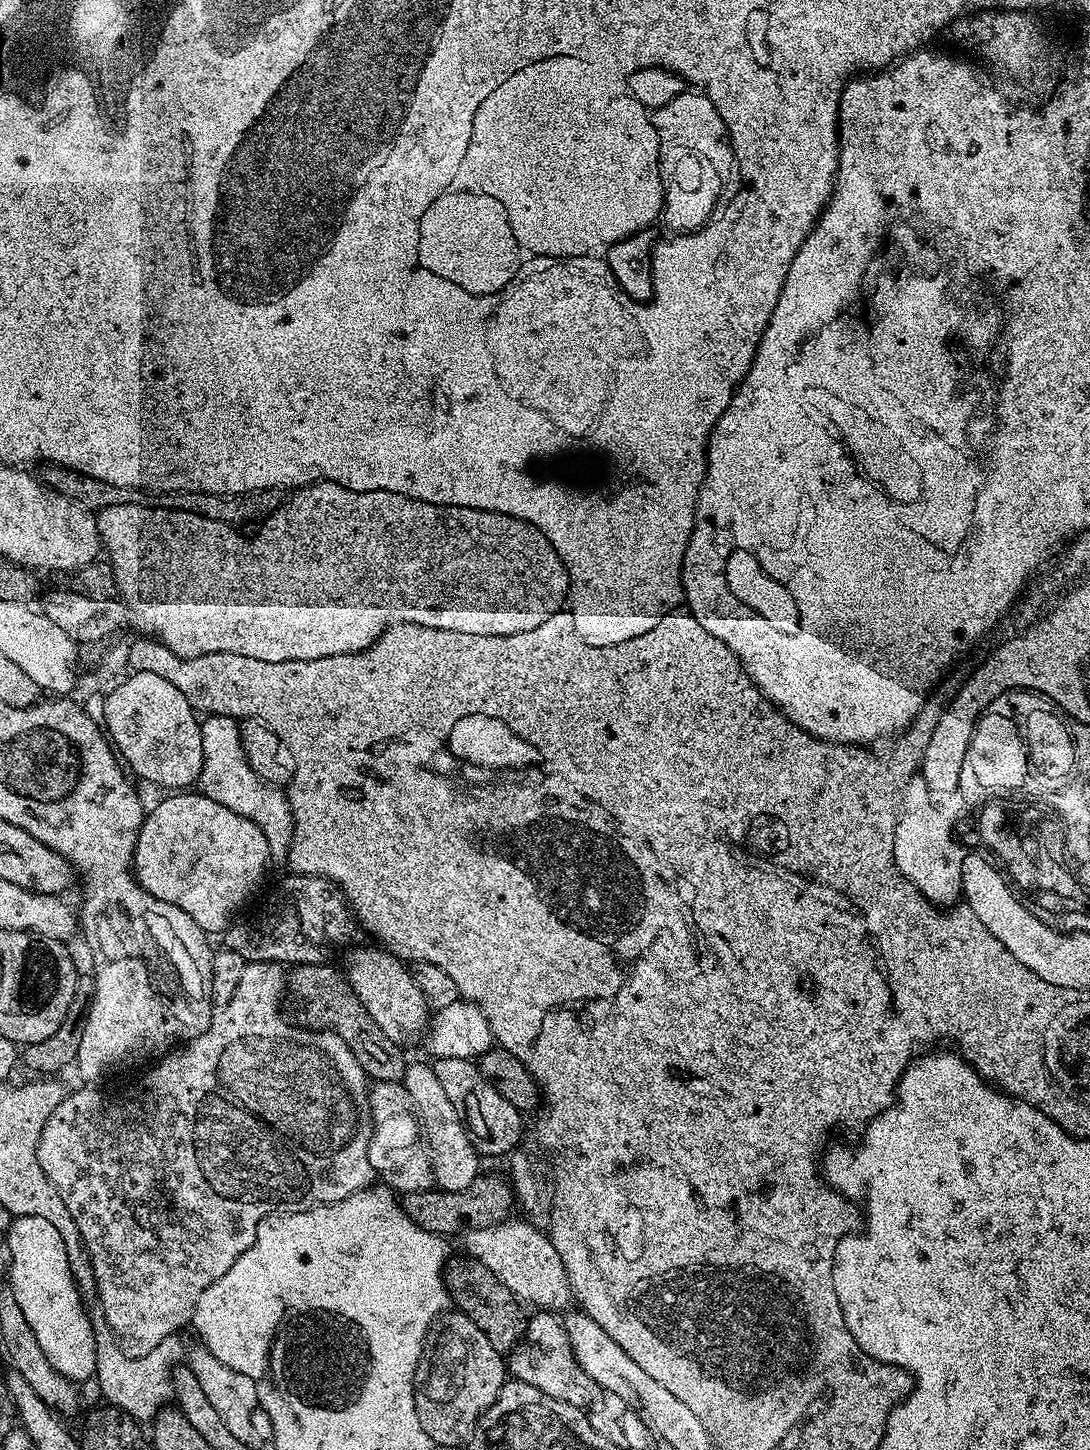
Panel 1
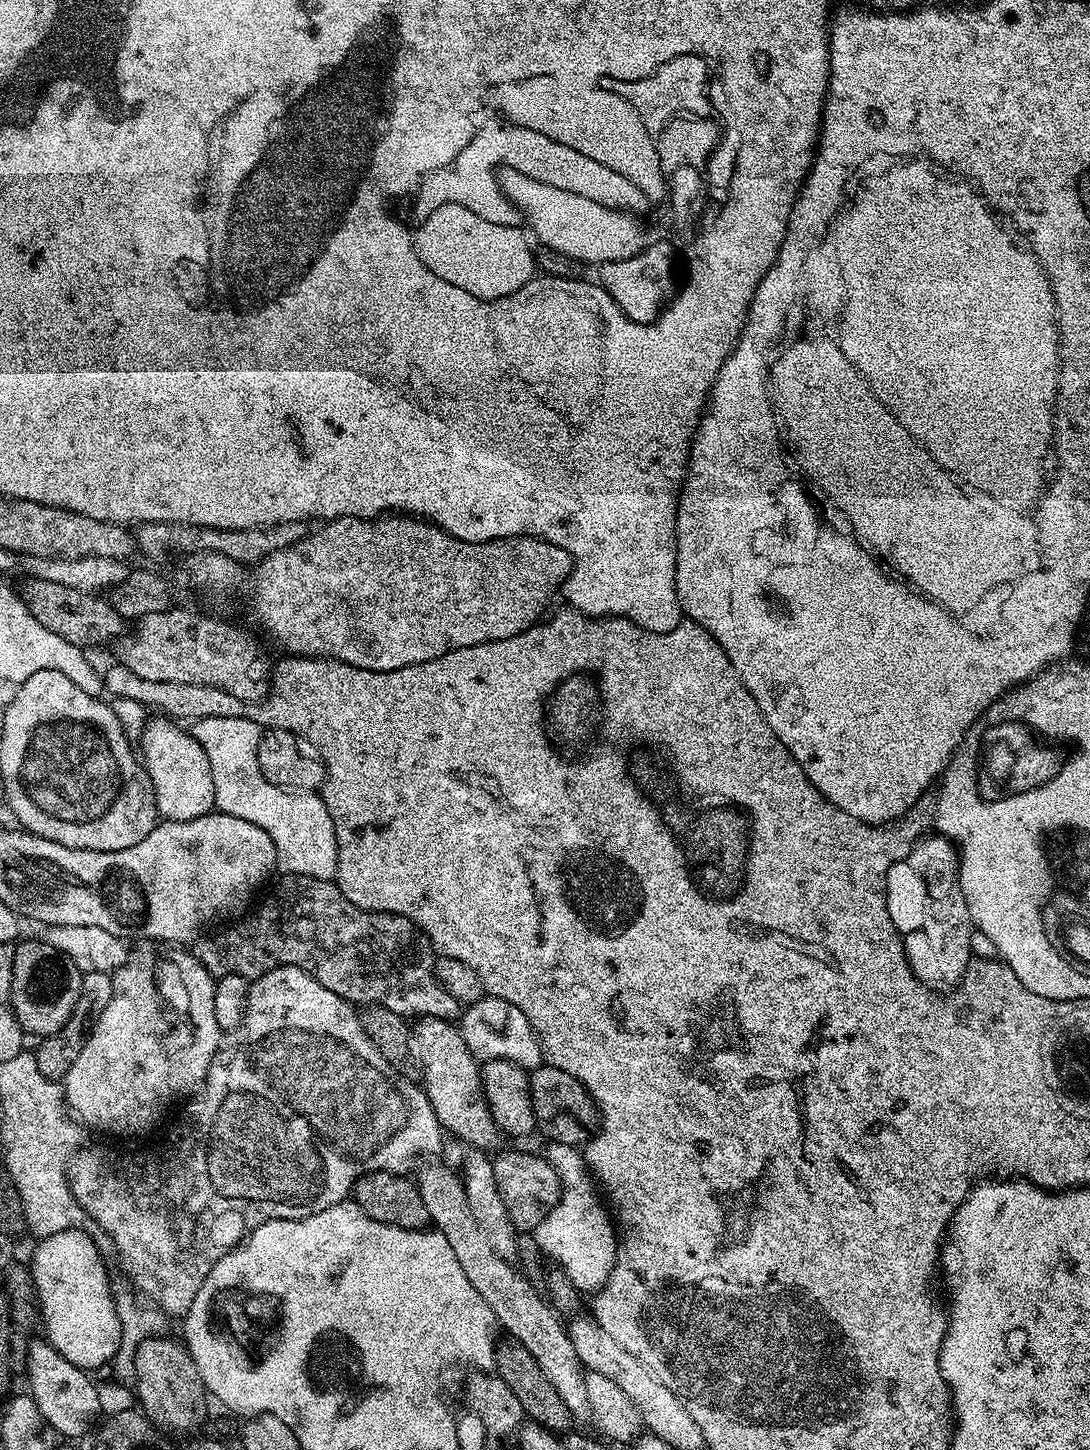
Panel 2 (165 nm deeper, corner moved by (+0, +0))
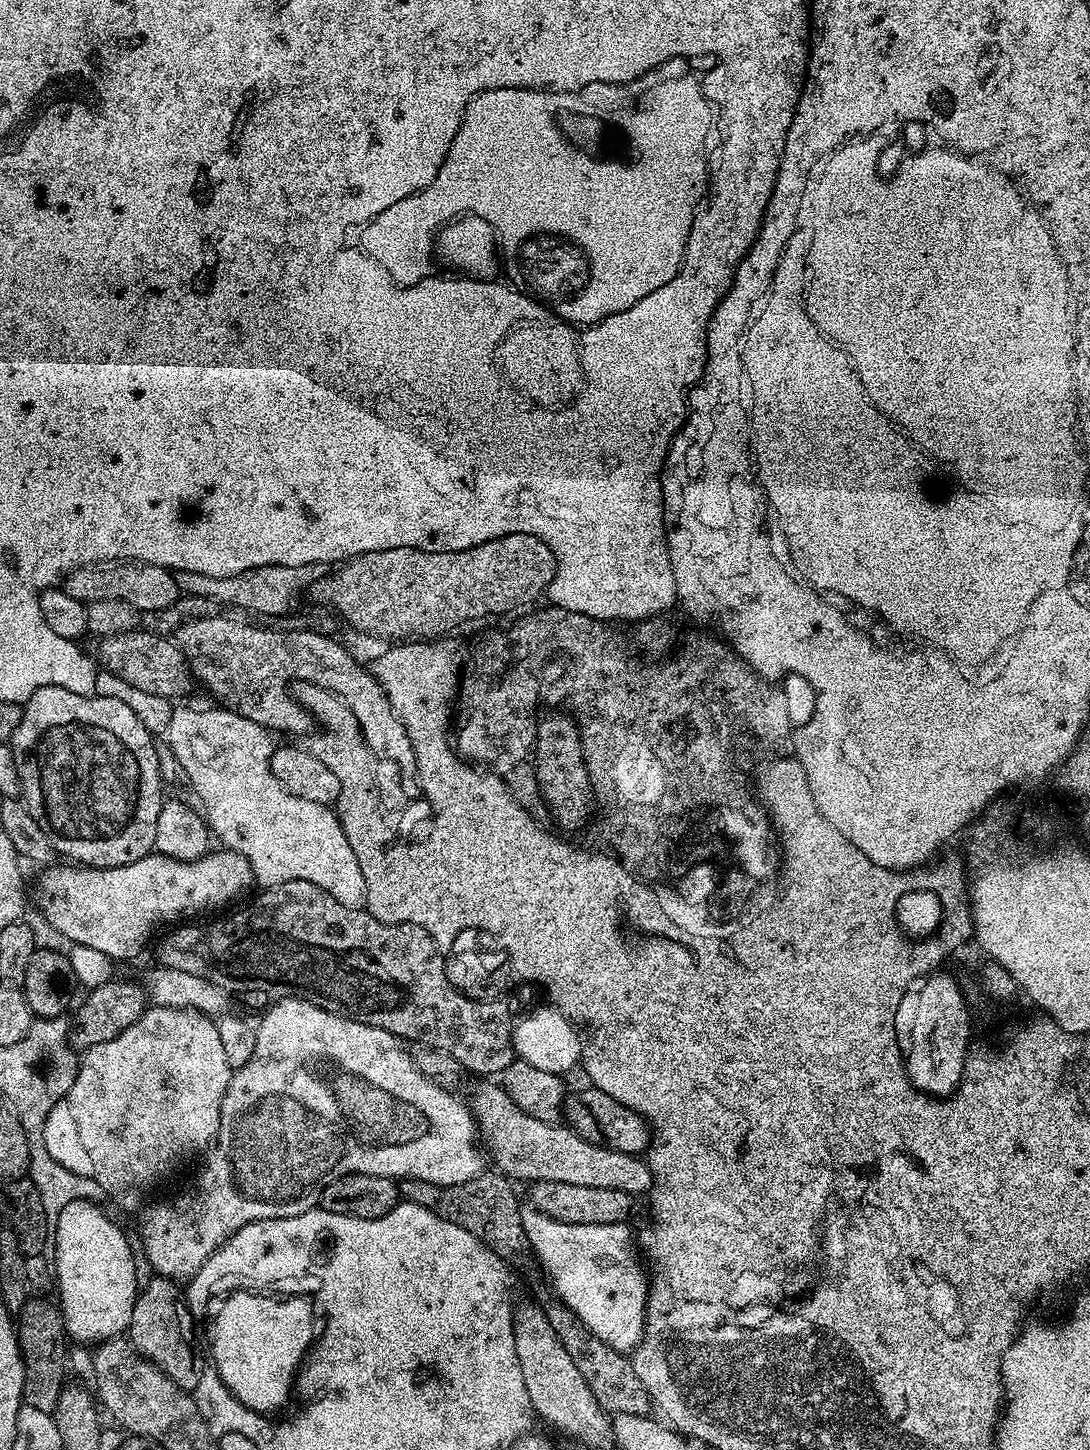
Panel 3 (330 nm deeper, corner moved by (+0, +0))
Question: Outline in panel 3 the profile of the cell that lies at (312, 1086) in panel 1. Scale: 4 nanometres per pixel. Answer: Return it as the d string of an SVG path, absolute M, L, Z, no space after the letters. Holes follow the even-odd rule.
M297 996L276 1001L261 1016L264 1017L256 1024L254 1054L250 1054L250 1062L235 1069L232 1081L226 1086L226 1094L222 1098L218 1134L212 1147L203 1157L204 1165L201 1166L200 1173L196 1176L196 1196L180 1196L173 1204L156 1204L149 1210L148 1217L144 1220L144 1233L141 1234L140 1240L144 1243L148 1264L153 1268L151 1271L157 1276L167 1276L169 1280L177 1282L191 1281L192 1277L198 1274L198 1270L202 1270L204 1263L228 1241L229 1236L239 1232L242 1226L259 1220L290 1218L309 1212L310 1209L319 1205L322 1190L330 1186L330 1182L343 1176L370 1174L406 1180L425 1180L441 1184L445 1188L458 1182L475 1181L480 1173L485 1171L486 1156L478 1143L478 1129L476 1119L472 1117L471 1107L467 1103L459 1104L453 1093L445 1088L434 1086L430 1078L423 1076L416 1069L416 1063L413 1062L409 1049L405 1047L400 1037L378 1026L370 1026L351 1020L348 1016L327 1012L314 1006L308 1000L300 1000Z

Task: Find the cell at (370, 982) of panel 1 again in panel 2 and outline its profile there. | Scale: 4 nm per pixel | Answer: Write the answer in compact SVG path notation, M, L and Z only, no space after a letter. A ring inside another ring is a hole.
M426 1016L415 1021L411 1034L412 1050L420 1066L422 1087L441 1129L465 1140L469 1149L495 1153L501 1147L502 1133L490 1114L484 1091L480 1089L480 1064L476 1055L466 1046L459 1027L451 1020Z

